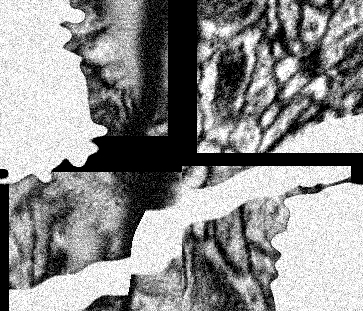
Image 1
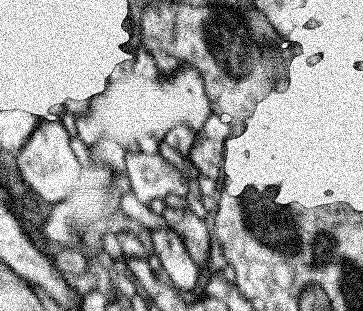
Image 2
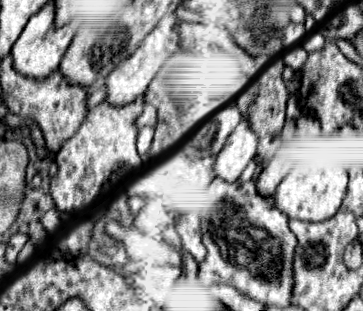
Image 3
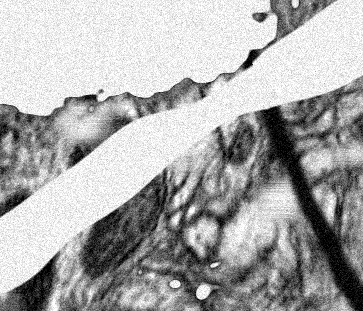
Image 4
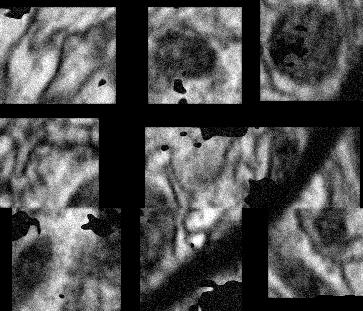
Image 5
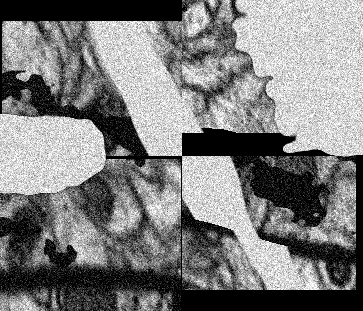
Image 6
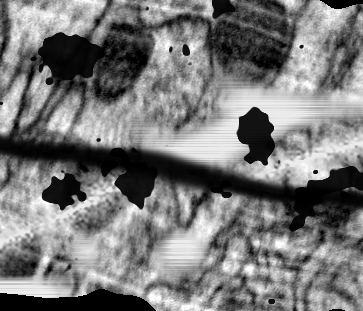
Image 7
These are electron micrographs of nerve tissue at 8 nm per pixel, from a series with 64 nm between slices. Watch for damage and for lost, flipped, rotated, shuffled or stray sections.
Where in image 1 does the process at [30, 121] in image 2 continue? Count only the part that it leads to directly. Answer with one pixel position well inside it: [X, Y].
[288, 115]

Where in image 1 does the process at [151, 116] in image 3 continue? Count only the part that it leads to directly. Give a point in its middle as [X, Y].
[112, 74]

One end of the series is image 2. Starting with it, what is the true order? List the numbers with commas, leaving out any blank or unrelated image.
2, 7, 4, 5, 1, 6, 3

